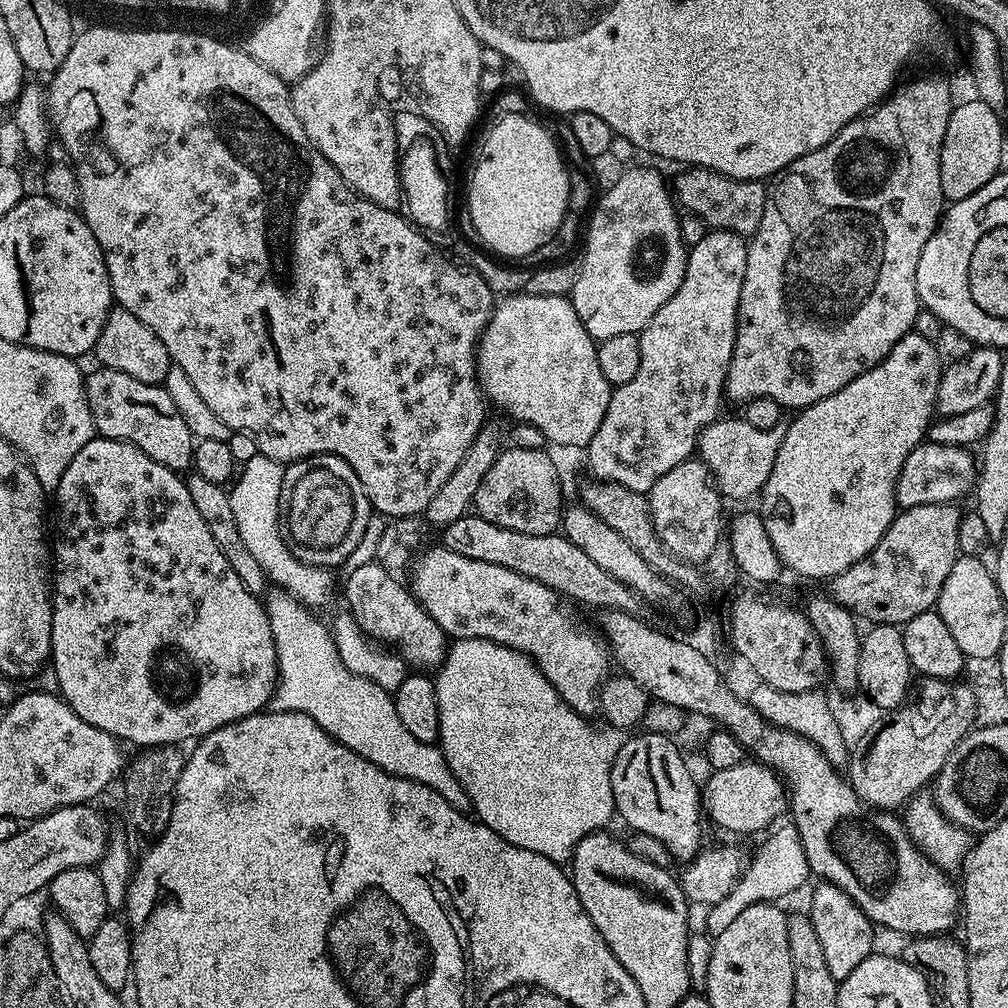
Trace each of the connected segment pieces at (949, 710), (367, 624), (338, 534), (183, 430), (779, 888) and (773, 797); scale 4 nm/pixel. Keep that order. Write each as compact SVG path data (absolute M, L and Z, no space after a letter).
M921 679L914 688L914 695L898 708L891 709L875 728L869 730L864 738L851 749L847 761L846 779L863 804L873 810L896 810L907 805L924 787L931 785L942 770L946 758L958 746L958 742L976 724L975 694L973 685L966 682Z
M380 562L358 566L358 570L354 570L354 574L347 576L343 582L344 596L348 599L347 611L355 616L356 625L369 640L391 646L413 669L439 669L448 655L449 637L444 635L438 622L426 614L411 591L405 585L403 588Z
M308 456L304 460L296 460L284 469L282 496L280 497L280 533L286 546L292 549L294 558L304 564L313 564L329 570L343 565L350 554L354 554L354 546L362 542L362 530L366 530L366 518L373 515L372 503L366 498L366 490L362 490L362 482L358 482L358 474L342 458L337 456Z
M103 366L93 369L84 377L84 393L97 433L105 440L133 444L142 450L142 454L154 458L154 462L166 465L177 474L187 473L193 467L194 437L163 386L138 382L138 378L122 374L122 370L110 370Z
M784 822L777 825L768 835L770 836L757 850L754 858L751 857L745 865L739 882L735 884L730 894L707 909L706 928L711 937L715 938L722 934L746 907L779 901L798 887L807 885L811 872L805 861L805 851L802 850L797 828L790 822Z
M745 762L729 768L718 768L713 776L702 784L702 808L720 828L728 832L760 832L771 829L781 819L780 811L786 808L786 784L780 776L759 762Z

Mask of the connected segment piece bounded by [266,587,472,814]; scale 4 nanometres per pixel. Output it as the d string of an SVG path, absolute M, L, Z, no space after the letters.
M273 587L266 596L266 611L276 647L276 671L278 673L276 691L273 692L270 701L271 711L301 712L314 718L314 722L318 726L322 726L322 730L326 730L326 734L330 734L335 740L342 742L342 746L354 750L354 754L362 754L362 758L366 758L366 762L374 762L374 766L394 774L398 778L406 778L418 782L422 786L430 786L438 794L442 794L442 798L446 798L446 802L453 804L459 812L465 814L472 812L472 803L466 790L458 782L458 778L454 778L439 747L436 744L418 742L418 738L414 738L414 734L410 734L410 730L406 730L406 726L402 726L402 721L398 719L398 710L394 710L393 693L376 686L366 677L355 676L346 668L341 655L338 654L338 647L335 646L329 625L323 624L309 605L295 600L283 588Z

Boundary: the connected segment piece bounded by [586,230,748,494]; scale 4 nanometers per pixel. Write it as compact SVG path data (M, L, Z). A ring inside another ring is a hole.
M710 230L706 234L706 238L702 238L702 242L691 245L688 248L688 265L686 266L686 274L684 275L682 286L678 286L674 298L670 298L670 302L666 302L666 306L662 306L662 310L658 310L658 314L654 314L654 318L650 318L650 322L646 325L644 331L639 333L642 362L638 362L638 374L634 374L634 378L630 378L630 382L619 385L613 391L610 398L610 406L606 410L606 418L602 418L602 426L598 426L594 438L588 444L586 449L588 468L593 472L591 475L595 479L611 482L618 486L626 486L630 490L646 494L652 489L654 482L658 482L658 478L662 478L662 474L674 470L674 466L678 466L678 462L689 459L697 451L701 430L708 424L716 423L721 415L720 403L725 403L726 400L724 384L728 381L728 367L730 366L730 358L734 354L738 302L742 294L742 282L746 274L747 257L748 246L745 237L740 236L736 232Z

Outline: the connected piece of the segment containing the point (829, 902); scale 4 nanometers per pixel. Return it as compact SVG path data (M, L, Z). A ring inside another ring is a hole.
M823 882L817 885L812 888L812 901L807 917L814 926L814 934L818 934L818 943L822 946L826 966L830 974L834 974L834 978L839 982L845 980L858 967L858 962L873 955L872 931L874 931L874 925L866 918L862 909L838 886Z

